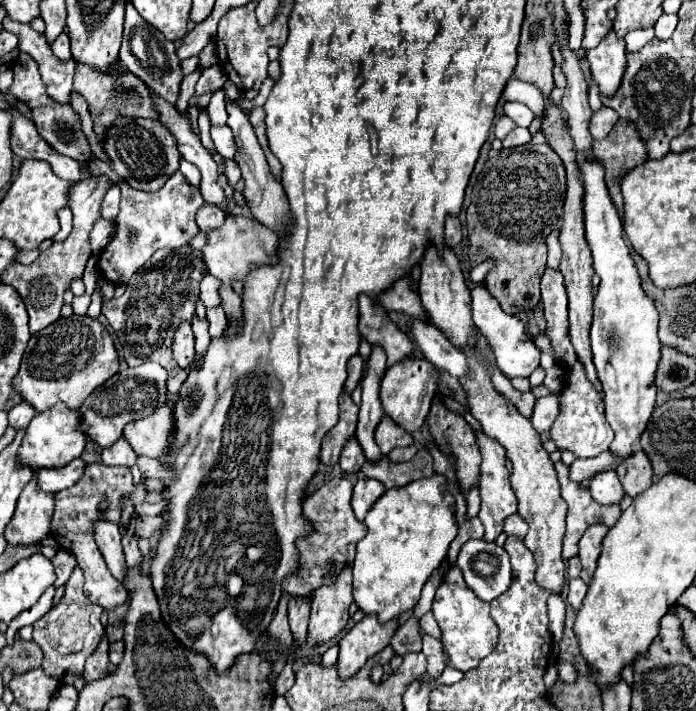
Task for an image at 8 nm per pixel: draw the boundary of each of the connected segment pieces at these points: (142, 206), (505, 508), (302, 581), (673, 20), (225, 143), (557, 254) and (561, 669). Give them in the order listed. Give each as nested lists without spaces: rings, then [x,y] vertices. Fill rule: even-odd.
[[[175,172],[157,192],[133,190],[125,182],[111,182],[121,186],[121,210],[115,218],[115,236],[99,258],[99,272],[111,282],[125,284],[159,248],[189,246],[191,238],[199,234],[199,228],[195,224],[197,208],[201,208],[205,202],[201,200],[197,186],[189,184],[181,172]]]
[[[475,430],[479,450],[483,454],[483,464],[481,464],[481,510],[479,510],[479,520],[485,526],[485,540],[493,542],[497,534],[503,530],[503,522],[509,514],[517,512],[517,496],[513,496],[513,488],[509,484],[509,470],[505,468],[505,448],[497,444],[491,436],[485,436],[485,432]]]
[[[331,478],[319,490],[303,500],[303,518],[309,520],[313,532],[297,538],[299,568],[285,578],[283,590],[293,596],[309,596],[323,584],[333,584],[345,564],[353,562],[355,544],[365,536],[367,526],[359,522],[351,508],[351,482],[347,478]]]
[[[663,14],[659,22],[655,24],[655,38],[659,40],[669,40],[673,30],[677,26],[677,14]]]
[[[211,126],[211,138],[215,144],[215,150],[223,156],[223,158],[235,158],[237,156],[237,144],[233,140],[233,132],[227,130],[227,126],[223,128],[215,128]]]
[[[553,229],[549,240],[547,240],[547,266],[549,268],[559,268],[562,259],[562,250],[559,245],[559,230]]]
[[[557,662],[557,674],[559,674],[559,680],[565,680],[565,684],[573,684],[573,680],[577,680],[577,670],[567,662]]]

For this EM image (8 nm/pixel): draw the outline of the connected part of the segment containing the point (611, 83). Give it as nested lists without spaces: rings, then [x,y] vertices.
[[[609,32],[601,44],[587,52],[591,64],[591,76],[599,86],[601,96],[613,96],[621,84],[621,78],[627,68],[627,48],[615,32]]]

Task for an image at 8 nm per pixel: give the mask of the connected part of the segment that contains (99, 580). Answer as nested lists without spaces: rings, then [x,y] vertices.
[[[103,462],[89,464],[81,480],[67,490],[61,490],[55,494],[55,514],[51,522],[51,536],[57,540],[57,544],[75,554],[77,566],[85,574],[85,594],[91,602],[101,604],[105,610],[113,610],[129,598],[127,590],[111,576],[95,540],[93,540],[93,520],[113,520],[113,524],[121,522],[123,514],[123,498],[131,498],[133,506],[143,504],[147,500],[149,490],[143,482],[135,486],[131,470],[125,466],[105,466]]]

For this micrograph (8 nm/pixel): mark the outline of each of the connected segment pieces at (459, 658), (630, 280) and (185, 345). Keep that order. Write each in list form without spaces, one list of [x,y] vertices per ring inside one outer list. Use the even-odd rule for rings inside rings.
[[[453,566],[441,582],[433,600],[433,614],[441,628],[441,644],[447,654],[447,666],[467,672],[475,668],[481,658],[493,652],[499,630],[489,616],[489,604],[475,596],[475,592],[465,584],[461,570],[457,566]]]
[[[579,156],[581,178],[585,184],[583,212],[585,212],[585,238],[593,254],[593,268],[601,282],[593,302],[591,324],[591,348],[593,364],[605,392],[605,416],[615,432],[611,452],[617,456],[629,456],[635,440],[645,430],[655,406],[655,372],[659,364],[659,338],[657,338],[657,310],[651,298],[643,292],[635,262],[629,254],[629,244],[623,238],[621,220],[615,204],[609,198],[603,166],[597,158]],[[603,330],[607,334],[603,334]]]
[[[183,322],[179,326],[179,330],[175,332],[175,340],[173,340],[173,356],[181,368],[187,368],[193,362],[193,358],[195,358],[193,344],[195,344],[195,340],[193,340],[191,324]]]

